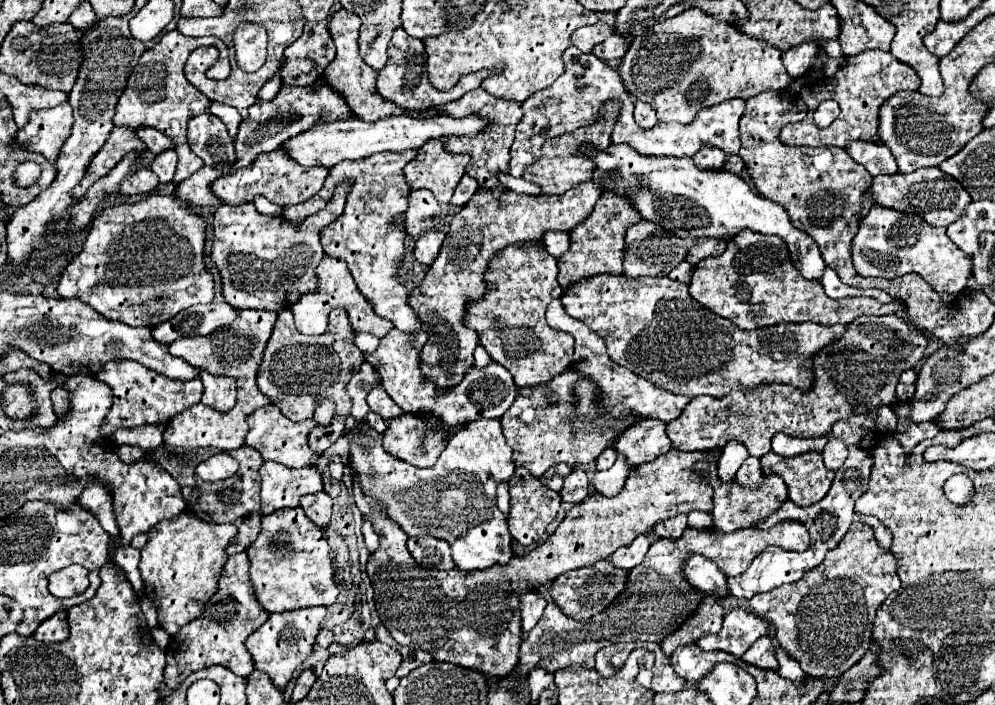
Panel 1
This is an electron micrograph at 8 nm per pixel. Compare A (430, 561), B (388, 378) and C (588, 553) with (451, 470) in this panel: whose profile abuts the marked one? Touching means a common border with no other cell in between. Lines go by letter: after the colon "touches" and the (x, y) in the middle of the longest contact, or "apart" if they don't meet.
A: touches (440, 539)
B: touches (483, 418)
C: touches (379, 501)

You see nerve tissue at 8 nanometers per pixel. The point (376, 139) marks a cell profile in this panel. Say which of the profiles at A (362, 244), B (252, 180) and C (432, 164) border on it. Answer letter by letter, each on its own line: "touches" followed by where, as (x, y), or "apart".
A: touches (390, 152)
B: touches (300, 164)
C: touches (429, 139)

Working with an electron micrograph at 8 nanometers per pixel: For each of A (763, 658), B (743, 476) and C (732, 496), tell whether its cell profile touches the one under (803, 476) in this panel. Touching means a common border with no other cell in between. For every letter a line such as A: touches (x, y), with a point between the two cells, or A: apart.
A: apart
B: touches (761, 467)
C: touches (782, 479)

